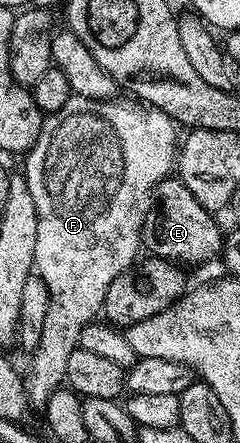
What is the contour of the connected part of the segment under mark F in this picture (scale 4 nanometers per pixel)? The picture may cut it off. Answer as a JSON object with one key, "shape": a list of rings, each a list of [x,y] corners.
{"shape":[[[71,95],[58,112],[51,112],[43,119],[38,137],[24,156],[24,175],[32,202],[36,202],[34,267],[50,291],[44,330],[40,330],[40,342],[29,353],[30,369],[24,372],[26,397],[38,410],[45,409],[51,394],[63,387],[68,357],[79,347],[78,338],[83,328],[102,312],[108,286],[137,258],[138,248],[140,252],[143,247],[142,229],[148,220],[150,202],[155,201],[158,184],[171,175],[176,164],[179,125],[158,108],[129,108],[120,101],[118,98],[93,100]]]}

